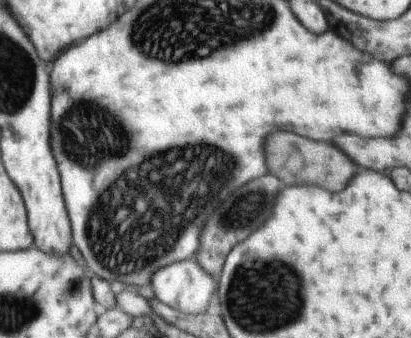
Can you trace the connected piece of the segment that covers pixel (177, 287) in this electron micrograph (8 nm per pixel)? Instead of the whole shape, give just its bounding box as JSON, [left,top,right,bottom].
[150,258,217,315]

